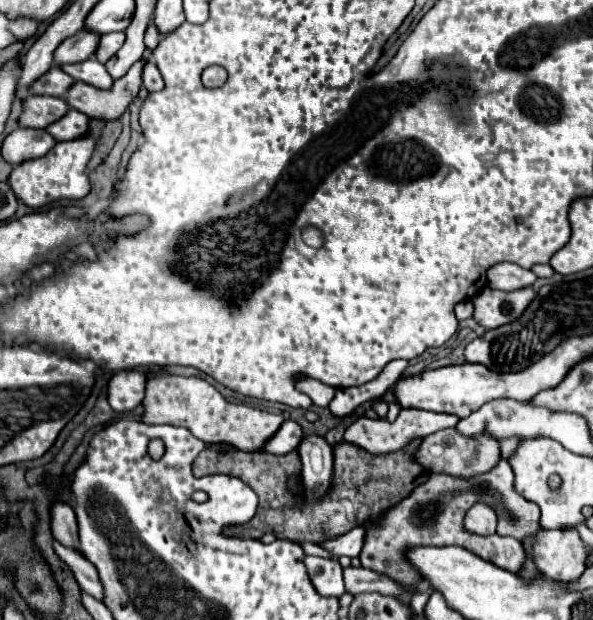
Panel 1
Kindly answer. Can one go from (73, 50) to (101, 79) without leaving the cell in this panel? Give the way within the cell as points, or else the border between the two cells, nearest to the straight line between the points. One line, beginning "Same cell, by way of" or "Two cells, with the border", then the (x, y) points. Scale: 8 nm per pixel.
Two cells, with the border (61, 67), (65, 64), (76, 64), (77, 62), (84, 62), (85, 60), (94, 57)

